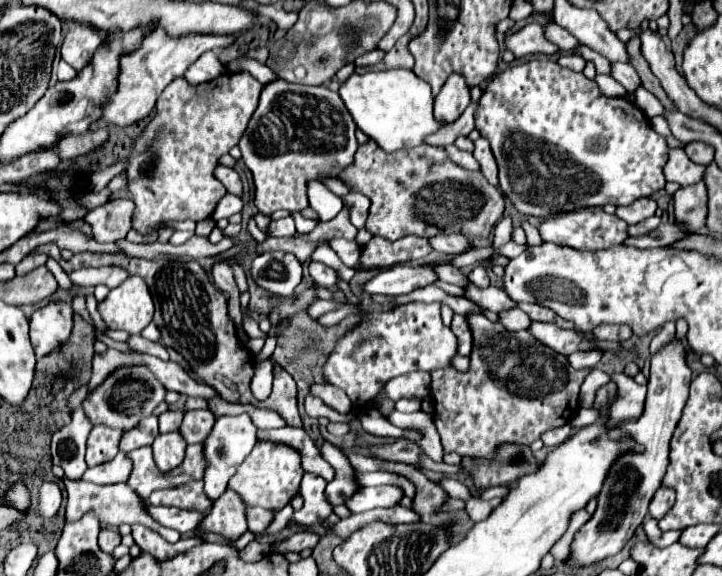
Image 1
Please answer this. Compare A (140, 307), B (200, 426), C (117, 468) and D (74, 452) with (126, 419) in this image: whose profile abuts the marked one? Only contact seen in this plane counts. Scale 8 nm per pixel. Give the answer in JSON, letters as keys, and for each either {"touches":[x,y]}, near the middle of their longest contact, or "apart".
{"A":"apart","B":"apart","C":"apart","D":{"touches":[86,416]}}

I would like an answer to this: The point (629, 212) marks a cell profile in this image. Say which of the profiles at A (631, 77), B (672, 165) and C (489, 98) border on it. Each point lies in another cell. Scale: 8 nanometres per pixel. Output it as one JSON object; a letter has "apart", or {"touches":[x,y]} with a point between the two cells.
{"A":"apart","B":"apart","C":{"touches":[634,201]}}

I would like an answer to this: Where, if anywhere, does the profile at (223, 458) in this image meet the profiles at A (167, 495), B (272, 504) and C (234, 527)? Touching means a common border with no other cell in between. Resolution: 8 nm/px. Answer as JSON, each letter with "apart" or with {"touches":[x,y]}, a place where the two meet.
{"A":{"touches":[204,493]},"B":{"touches":[239,464]},"C":{"touches":[220,496]}}

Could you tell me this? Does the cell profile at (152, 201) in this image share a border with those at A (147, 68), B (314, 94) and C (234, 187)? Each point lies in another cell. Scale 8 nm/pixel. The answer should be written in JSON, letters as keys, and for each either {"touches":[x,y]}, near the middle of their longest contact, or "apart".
{"A":{"touches":[164,89]},"B":{"touches":[250,116]},"C":{"touches":[218,180]}}

